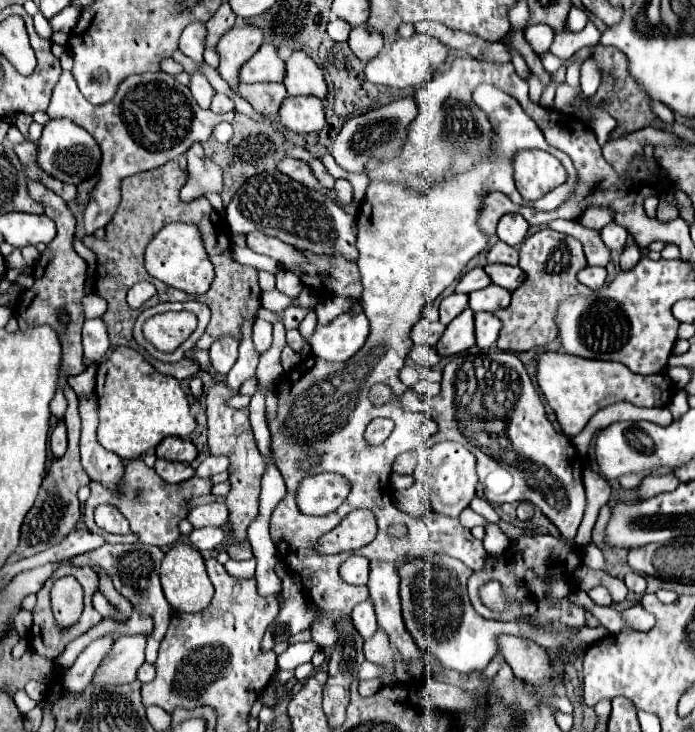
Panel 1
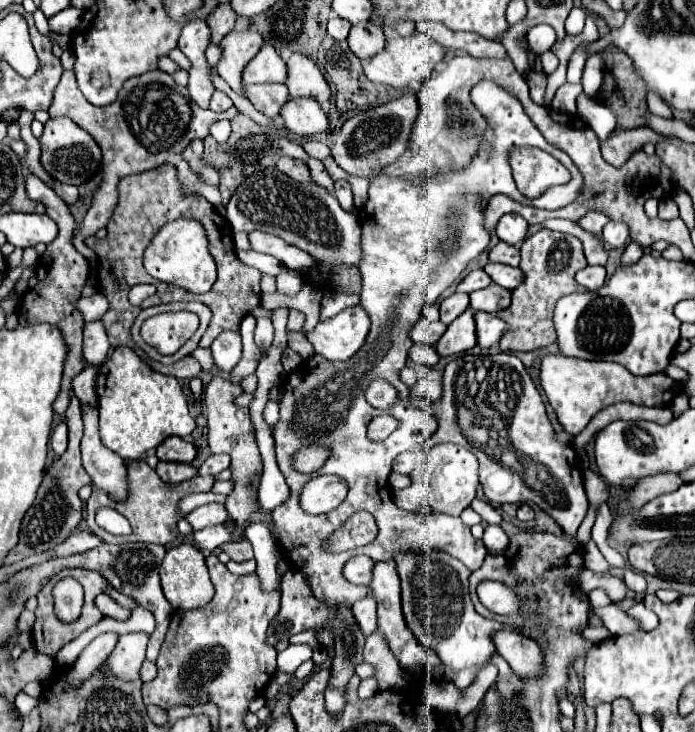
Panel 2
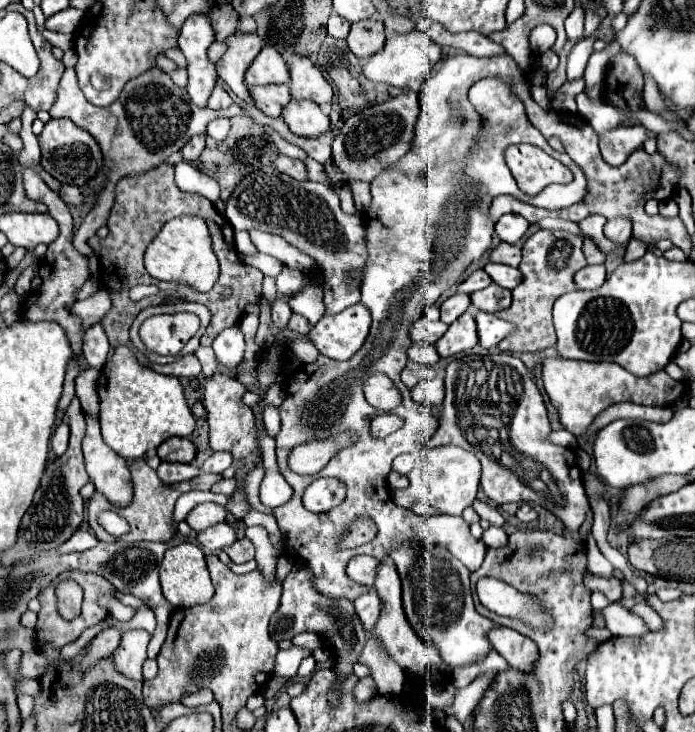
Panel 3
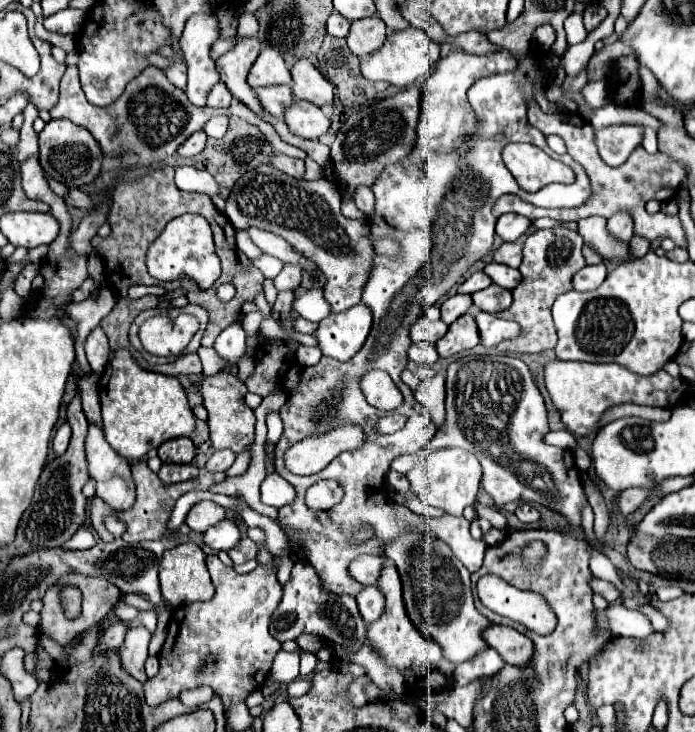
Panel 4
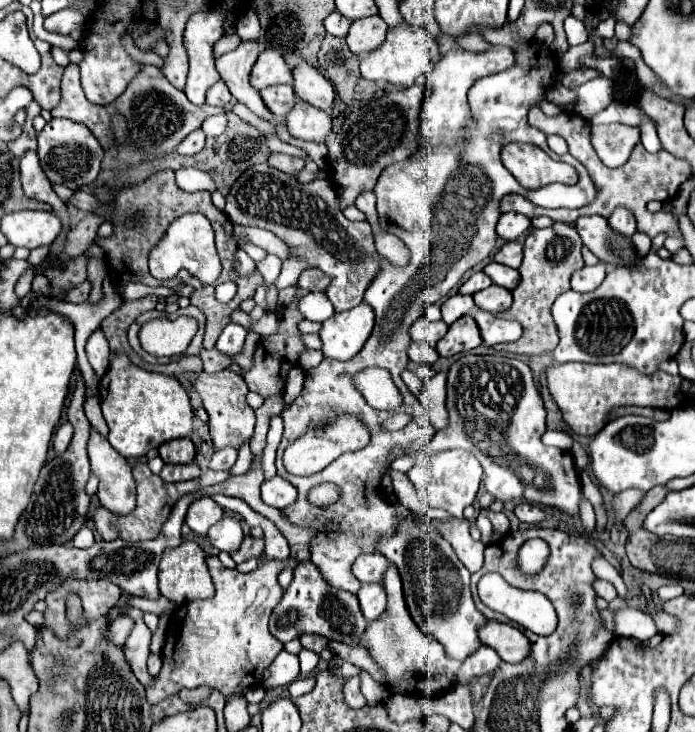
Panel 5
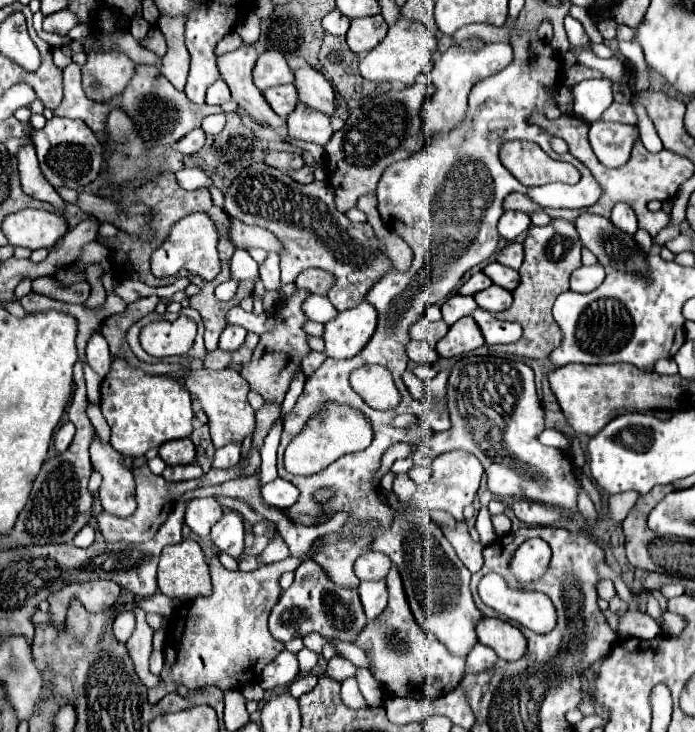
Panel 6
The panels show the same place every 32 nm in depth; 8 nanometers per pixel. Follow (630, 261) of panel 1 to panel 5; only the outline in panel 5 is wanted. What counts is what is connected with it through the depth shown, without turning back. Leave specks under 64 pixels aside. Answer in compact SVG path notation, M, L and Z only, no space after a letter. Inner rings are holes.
M636 232L636 234L632 236L632 244L634 244L634 250L636 250L638 256L646 256L648 250L650 250L650 240L648 240L648 236L644 236L642 232Z

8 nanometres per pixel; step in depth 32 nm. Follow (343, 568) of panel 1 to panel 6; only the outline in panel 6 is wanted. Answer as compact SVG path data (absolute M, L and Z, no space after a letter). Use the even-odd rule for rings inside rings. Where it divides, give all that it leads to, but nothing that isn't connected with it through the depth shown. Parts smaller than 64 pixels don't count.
M366 552L354 562L354 574L364 580L382 580L388 574L392 562L382 552Z

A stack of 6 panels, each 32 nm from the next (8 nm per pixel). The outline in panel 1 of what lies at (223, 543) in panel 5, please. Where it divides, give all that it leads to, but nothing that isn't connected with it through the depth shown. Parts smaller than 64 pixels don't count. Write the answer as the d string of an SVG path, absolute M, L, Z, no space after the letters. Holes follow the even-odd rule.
M198 528L198 530L192 530L190 536L188 536L190 544L192 544L198 552L212 550L214 546L222 544L226 538L228 538L228 534L226 534L222 528Z

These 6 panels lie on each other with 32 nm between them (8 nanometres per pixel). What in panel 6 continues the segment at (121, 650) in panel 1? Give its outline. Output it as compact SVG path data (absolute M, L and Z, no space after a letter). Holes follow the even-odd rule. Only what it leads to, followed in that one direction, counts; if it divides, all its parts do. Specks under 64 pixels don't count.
M134 608L134 616L136 616L136 628L132 632L132 636L126 642L128 648L128 656L134 662L134 670L138 674L138 678L148 686L154 688L154 684L160 682L160 676L152 674L148 670L148 658L152 652L152 634L154 630L146 624L146 612L142 608Z

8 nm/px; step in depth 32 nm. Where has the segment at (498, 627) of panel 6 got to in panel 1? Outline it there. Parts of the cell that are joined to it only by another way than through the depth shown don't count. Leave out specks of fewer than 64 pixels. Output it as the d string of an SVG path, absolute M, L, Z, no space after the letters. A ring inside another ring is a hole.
M500 636L498 644L500 654L506 658L516 678L534 686L542 686L552 680L554 670L548 652L538 644L518 636Z

